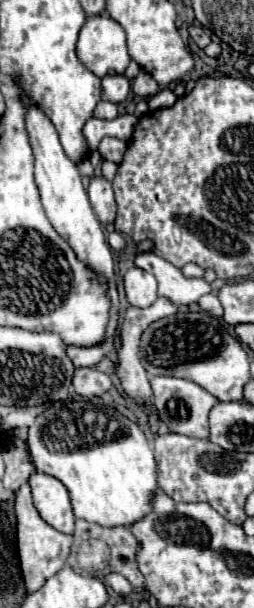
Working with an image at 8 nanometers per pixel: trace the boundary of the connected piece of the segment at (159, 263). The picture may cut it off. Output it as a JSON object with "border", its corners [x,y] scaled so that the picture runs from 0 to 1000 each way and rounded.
{"border":[[[606,414],[535,418],[528,434],[559,444],[598,447],[622,461],[622,487],[654,487],[701,503],[748,503],[748,500],[780,497],[787,487],[827,480],[827,470],[811,461],[732,457],[693,438],[677,438],[646,424],[614,421]]]}

